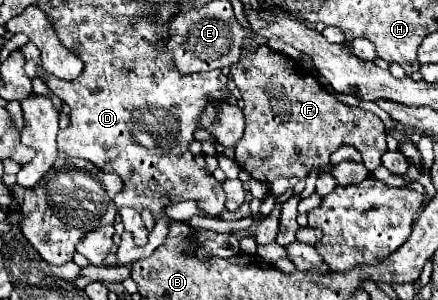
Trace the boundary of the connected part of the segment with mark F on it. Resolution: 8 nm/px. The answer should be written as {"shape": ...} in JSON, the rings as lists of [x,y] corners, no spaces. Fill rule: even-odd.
{"shape":[[[245,37],[241,59],[231,67],[231,77],[245,101],[245,109],[243,109],[245,133],[235,145],[235,161],[239,163],[241,169],[245,169],[251,177],[259,179],[261,183],[269,185],[277,177],[305,179],[311,167],[325,167],[329,163],[331,153],[335,153],[343,145],[351,145],[357,151],[361,151],[363,165],[369,171],[381,167],[381,157],[387,151],[383,121],[369,111],[363,111],[359,107],[349,107],[337,101],[299,61],[275,53],[267,45],[259,45],[253,49],[251,37]]]}

